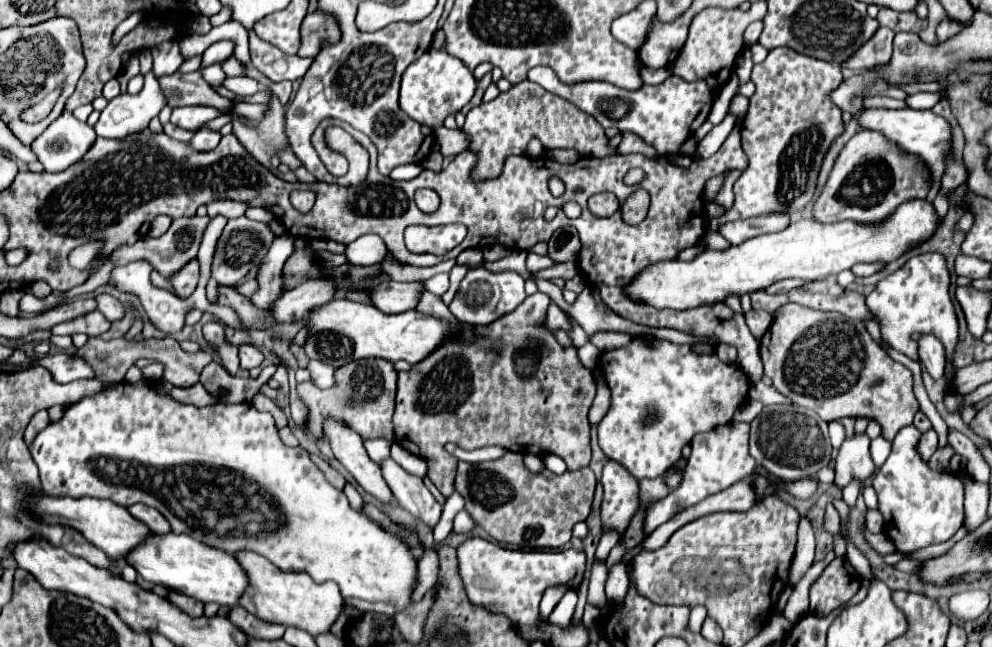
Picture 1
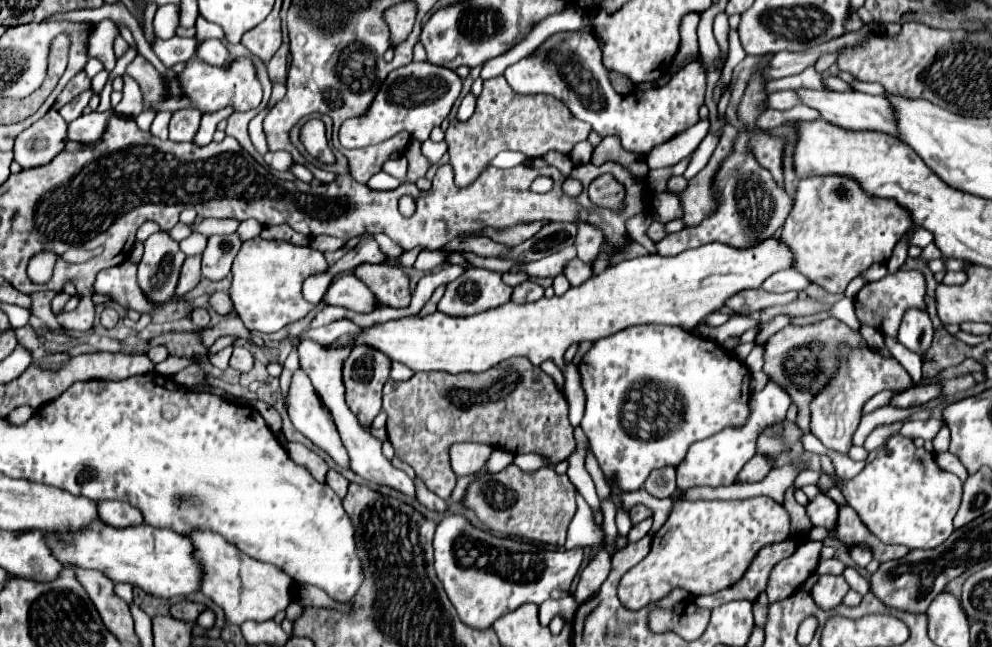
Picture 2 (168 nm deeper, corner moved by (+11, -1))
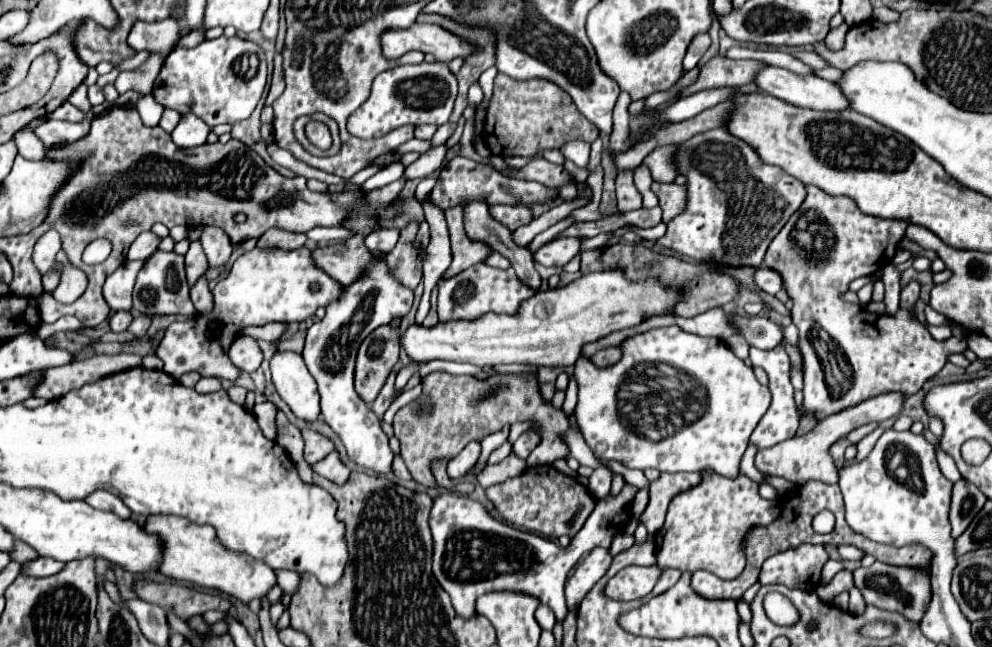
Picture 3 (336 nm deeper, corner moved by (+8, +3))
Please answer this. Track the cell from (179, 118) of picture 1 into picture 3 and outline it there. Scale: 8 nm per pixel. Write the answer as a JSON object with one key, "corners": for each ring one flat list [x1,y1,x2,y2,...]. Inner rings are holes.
{"corners":[[188,113,180,119,178,127,172,131,172,141,182,147,182,149,190,149,190,147,198,147,198,145,204,145,206,143,206,137,212,129,202,121,198,119,196,115]]}

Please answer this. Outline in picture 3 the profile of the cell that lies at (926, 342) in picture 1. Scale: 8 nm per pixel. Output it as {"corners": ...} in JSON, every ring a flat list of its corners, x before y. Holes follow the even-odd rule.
{"corners":[[910,281,906,287,902,287,900,305,904,309,914,309,914,303,918,301,918,293,920,293,920,283,918,281]]}

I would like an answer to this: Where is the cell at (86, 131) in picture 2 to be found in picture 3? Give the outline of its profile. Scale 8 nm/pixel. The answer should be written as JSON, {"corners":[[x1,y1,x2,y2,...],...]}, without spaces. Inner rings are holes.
{"corners":[[46,119,46,121,40,123,40,127,36,127,36,137,42,139,46,149,54,149,54,147,82,139,88,133,88,127,90,127,90,123,86,119,80,121,80,123]]}

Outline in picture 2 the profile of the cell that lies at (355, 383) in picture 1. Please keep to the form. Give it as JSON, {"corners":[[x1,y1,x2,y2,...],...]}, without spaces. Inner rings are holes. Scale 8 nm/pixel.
{"corners":[[355,345,343,363,343,383,347,389,347,407,353,411,353,415,363,427,371,427,373,419,381,411,381,389,385,381,389,379,389,369,391,369,391,359,387,359,381,351,367,347,367,345]]}

